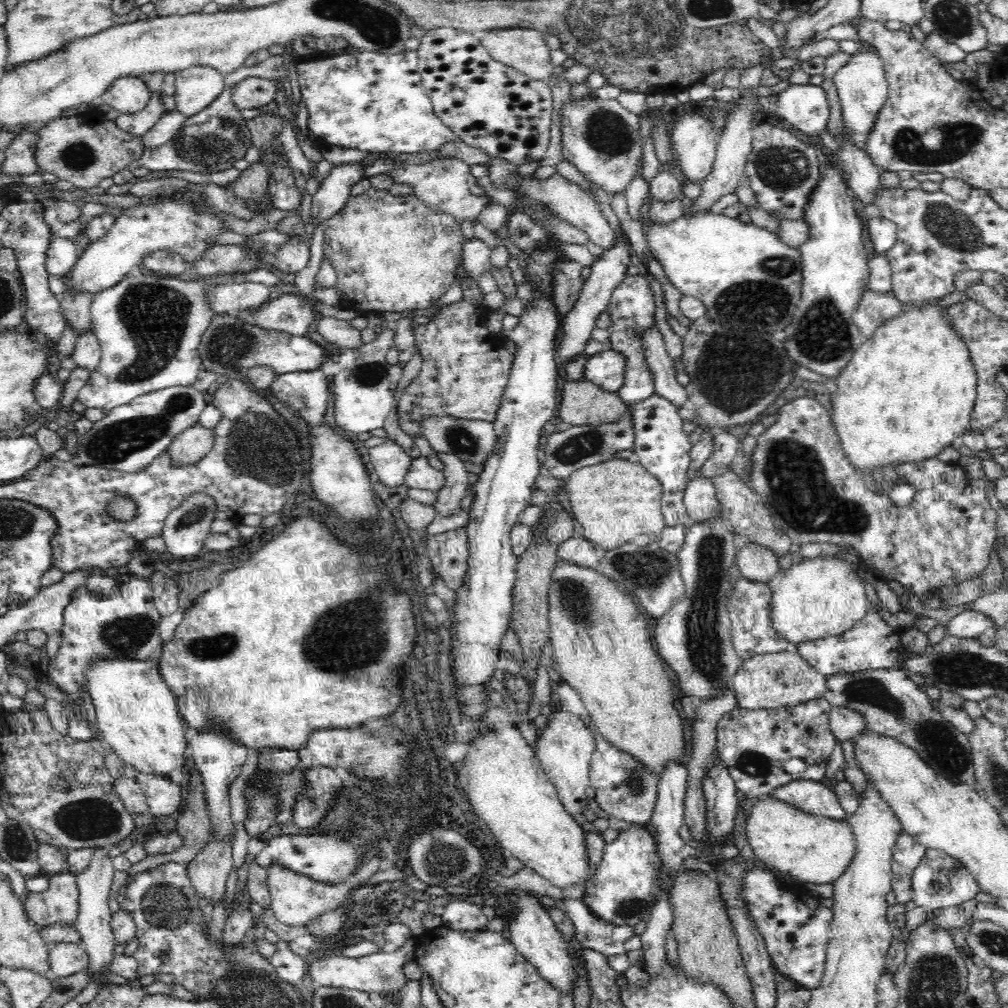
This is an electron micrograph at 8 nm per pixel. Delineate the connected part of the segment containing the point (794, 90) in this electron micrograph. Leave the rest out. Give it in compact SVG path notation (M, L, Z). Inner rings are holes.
M791 84L777 94L773 111L784 125L792 124L808 136L818 138L826 128L830 106L822 87L807 84Z

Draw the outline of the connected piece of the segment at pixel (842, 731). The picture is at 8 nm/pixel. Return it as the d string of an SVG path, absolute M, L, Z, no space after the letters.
M831 706L829 728L832 729L838 743L855 739L857 734L867 728L865 718L857 711L845 706Z

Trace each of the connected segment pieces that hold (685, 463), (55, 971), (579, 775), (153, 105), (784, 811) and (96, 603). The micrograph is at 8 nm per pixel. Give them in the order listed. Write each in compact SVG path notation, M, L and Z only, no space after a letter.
M652 395L646 400L628 405L633 413L633 427L635 434L633 452L638 455L639 463L662 483L663 497L661 511L667 527L678 524L688 525L689 518L686 505L683 501L686 476L690 468L689 452L693 447L688 439L688 433L682 428L684 419L679 415L677 408L670 400L659 395Z
M58 942L50 945L49 949L49 975L66 977L80 971L86 971L89 956L81 943Z
M564 709L548 716L547 726L538 734L534 745L535 756L543 767L547 779L555 787L566 813L577 818L578 824L585 830L591 828L583 812L588 805L586 789L591 786L590 762L596 752L596 746L597 740L590 729L590 723L586 723L582 716Z
M152 89L150 100L147 101L147 104L144 105L142 109L130 114L120 114L113 121L117 124L118 128L133 133L134 136L141 137L145 132L148 132L148 130L158 122L160 116L166 112L163 108L163 103L160 105L160 101L158 101L160 94L162 94L160 89Z
M774 797L753 802L745 828L747 846L754 851L756 858L807 886L833 884L846 870L855 852L854 835L847 820L837 822L810 815Z
M148 577L122 578L106 598L94 597L86 590L85 584L76 587L63 612L61 645L55 658L49 661L50 682L72 696L71 700L77 704L72 722L68 724L68 735L82 741L93 739L92 729L84 717L84 704L80 697L80 690L87 690L82 686L83 668L98 655L147 660L147 657L163 644L158 630L160 618Z

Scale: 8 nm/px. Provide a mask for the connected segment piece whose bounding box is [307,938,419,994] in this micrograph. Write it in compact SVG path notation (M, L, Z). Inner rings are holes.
M412 938L402 948L387 953L384 950L362 956L362 958L346 958L346 956L327 956L317 958L313 956L308 961L308 974L315 986L344 987L352 991L376 992L376 994L392 994L398 992L408 981L404 966L408 961L415 960L415 949L418 939Z

